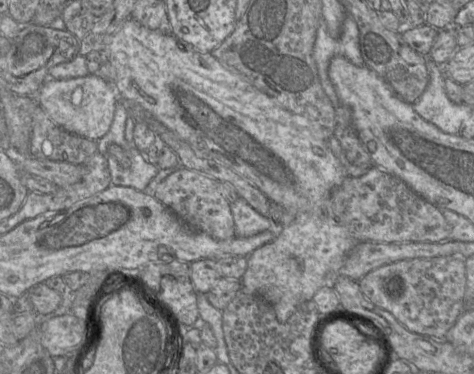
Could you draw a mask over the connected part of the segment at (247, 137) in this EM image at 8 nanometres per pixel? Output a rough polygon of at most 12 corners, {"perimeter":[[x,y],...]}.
{"perimeter":[[129,18],[103,53],[198,157],[283,208],[241,291],[285,323],[358,241],[306,117]]}

